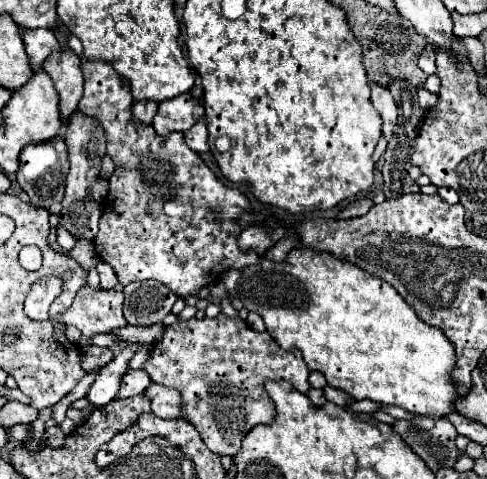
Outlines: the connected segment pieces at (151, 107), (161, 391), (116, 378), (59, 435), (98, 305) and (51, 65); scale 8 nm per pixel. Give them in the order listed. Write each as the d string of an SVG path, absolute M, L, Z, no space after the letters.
M148 100L148 102L134 102L132 110L134 110L134 118L136 120L140 120L144 124L150 124L154 114L156 114L156 110L158 110L158 102L152 102L152 100Z
M150 382L150 386L142 394L150 400L150 410L158 418L166 418L166 420L182 418L182 412L180 412L180 406L178 406L180 394L174 392L174 388L164 388L162 384Z
M128 344L112 362L108 362L86 392L86 400L96 406L106 406L120 388L120 378L128 370L128 360L134 356L134 344Z
M52 426L46 429L41 441L54 449L61 448L64 445L66 435L58 426Z
M82 286L68 312L60 316L60 322L66 326L76 326L82 332L82 346L88 346L88 340L94 334L112 332L126 326L122 302L122 292Z
M68 48L60 52L52 52L52 56L44 62L44 72L52 78L58 92L58 106L62 124L68 124L68 118L76 112L76 104L82 96L82 60Z

